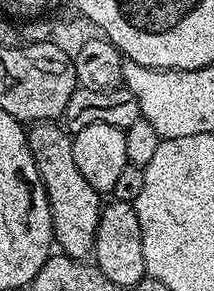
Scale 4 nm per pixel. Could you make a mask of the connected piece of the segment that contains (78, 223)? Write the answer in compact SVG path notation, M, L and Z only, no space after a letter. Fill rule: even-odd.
M36 121L27 129L29 151L33 155L39 178L45 187L47 198L49 199L51 222L55 232L54 244L69 257L87 259L95 251L95 236L97 235L97 223L99 222L101 195L93 187L89 187L89 182L85 180L85 175L81 175L77 162L73 160L73 143L71 139L72 134L68 133L59 121Z

